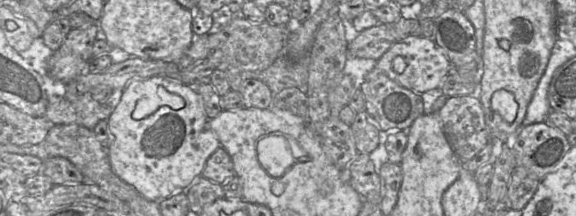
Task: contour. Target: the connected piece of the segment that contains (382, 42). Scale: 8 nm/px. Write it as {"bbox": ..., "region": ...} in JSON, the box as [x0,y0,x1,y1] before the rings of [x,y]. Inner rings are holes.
{"bbox":[348,24,396,60],"region":[[[378,24],[365,29],[348,42],[350,56],[378,60],[396,42],[388,25]]]}

